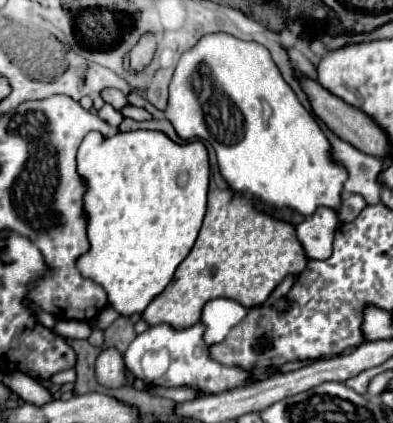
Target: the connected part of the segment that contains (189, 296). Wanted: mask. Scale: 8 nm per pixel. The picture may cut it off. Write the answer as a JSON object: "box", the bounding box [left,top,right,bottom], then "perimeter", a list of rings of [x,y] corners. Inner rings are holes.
{"box":[141,153,307,329],"perimeter":[[[209,153],[213,189],[207,195],[207,213],[197,241],[189,255],[179,263],[173,281],[141,313],[149,325],[167,323],[173,329],[187,329],[201,319],[207,301],[225,297],[243,307],[257,307],[267,301],[273,289],[291,273],[297,275],[307,265],[305,251],[295,237],[295,227],[259,213],[241,193],[229,193],[217,173],[215,153]]]}

